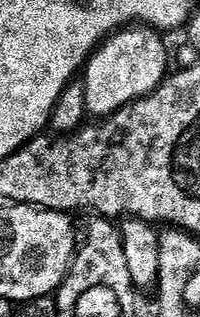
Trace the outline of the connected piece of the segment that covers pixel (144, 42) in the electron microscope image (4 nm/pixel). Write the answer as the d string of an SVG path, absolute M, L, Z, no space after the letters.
M127 27L106 38L84 66L86 112L91 118L110 117L153 93L168 76L163 34L153 27Z

